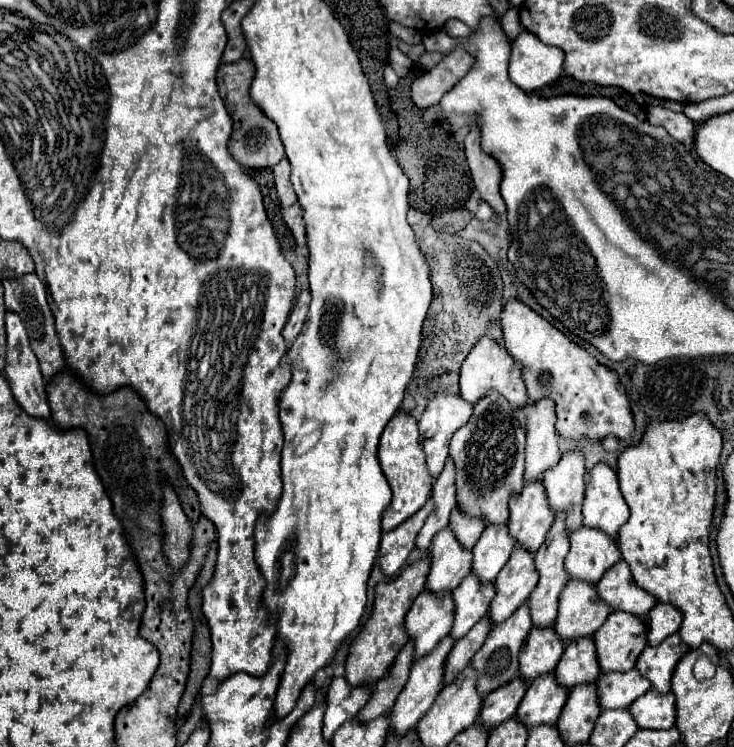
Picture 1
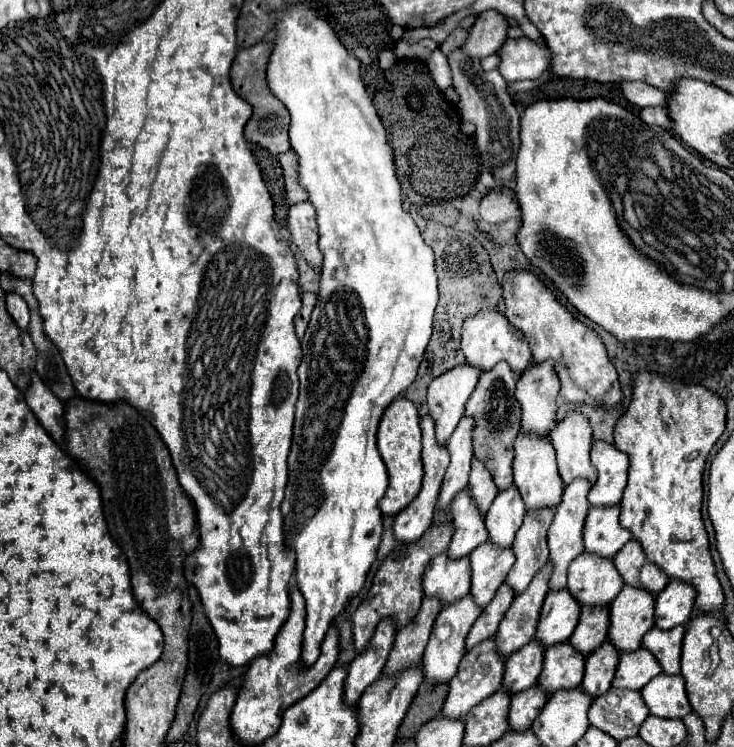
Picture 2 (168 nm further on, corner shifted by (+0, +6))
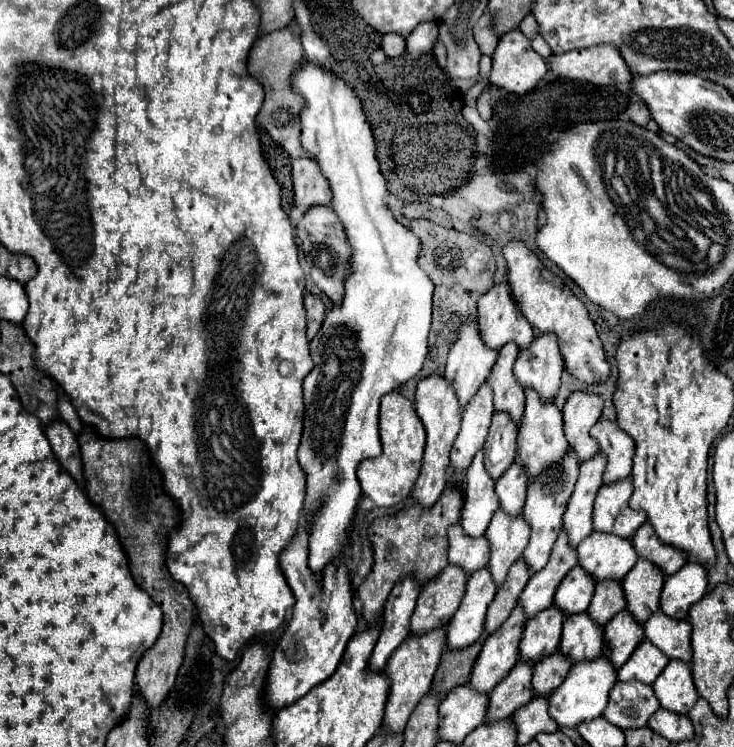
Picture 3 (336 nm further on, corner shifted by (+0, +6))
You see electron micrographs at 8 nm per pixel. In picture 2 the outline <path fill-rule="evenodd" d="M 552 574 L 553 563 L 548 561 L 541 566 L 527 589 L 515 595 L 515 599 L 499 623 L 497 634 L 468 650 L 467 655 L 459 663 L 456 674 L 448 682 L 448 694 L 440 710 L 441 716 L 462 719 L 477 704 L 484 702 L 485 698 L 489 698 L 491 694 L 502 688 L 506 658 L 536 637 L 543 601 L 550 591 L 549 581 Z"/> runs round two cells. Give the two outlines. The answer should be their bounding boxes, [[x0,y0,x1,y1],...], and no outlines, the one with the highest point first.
[[495,562,553,659],[440,636,505,719]]

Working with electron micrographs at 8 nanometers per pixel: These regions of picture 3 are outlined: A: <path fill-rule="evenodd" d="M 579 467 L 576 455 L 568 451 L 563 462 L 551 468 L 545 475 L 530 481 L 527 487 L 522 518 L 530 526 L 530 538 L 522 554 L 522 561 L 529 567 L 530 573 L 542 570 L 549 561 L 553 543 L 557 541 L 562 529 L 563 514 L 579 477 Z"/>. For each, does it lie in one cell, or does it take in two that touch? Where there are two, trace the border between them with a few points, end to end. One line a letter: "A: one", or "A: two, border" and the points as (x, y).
A: one

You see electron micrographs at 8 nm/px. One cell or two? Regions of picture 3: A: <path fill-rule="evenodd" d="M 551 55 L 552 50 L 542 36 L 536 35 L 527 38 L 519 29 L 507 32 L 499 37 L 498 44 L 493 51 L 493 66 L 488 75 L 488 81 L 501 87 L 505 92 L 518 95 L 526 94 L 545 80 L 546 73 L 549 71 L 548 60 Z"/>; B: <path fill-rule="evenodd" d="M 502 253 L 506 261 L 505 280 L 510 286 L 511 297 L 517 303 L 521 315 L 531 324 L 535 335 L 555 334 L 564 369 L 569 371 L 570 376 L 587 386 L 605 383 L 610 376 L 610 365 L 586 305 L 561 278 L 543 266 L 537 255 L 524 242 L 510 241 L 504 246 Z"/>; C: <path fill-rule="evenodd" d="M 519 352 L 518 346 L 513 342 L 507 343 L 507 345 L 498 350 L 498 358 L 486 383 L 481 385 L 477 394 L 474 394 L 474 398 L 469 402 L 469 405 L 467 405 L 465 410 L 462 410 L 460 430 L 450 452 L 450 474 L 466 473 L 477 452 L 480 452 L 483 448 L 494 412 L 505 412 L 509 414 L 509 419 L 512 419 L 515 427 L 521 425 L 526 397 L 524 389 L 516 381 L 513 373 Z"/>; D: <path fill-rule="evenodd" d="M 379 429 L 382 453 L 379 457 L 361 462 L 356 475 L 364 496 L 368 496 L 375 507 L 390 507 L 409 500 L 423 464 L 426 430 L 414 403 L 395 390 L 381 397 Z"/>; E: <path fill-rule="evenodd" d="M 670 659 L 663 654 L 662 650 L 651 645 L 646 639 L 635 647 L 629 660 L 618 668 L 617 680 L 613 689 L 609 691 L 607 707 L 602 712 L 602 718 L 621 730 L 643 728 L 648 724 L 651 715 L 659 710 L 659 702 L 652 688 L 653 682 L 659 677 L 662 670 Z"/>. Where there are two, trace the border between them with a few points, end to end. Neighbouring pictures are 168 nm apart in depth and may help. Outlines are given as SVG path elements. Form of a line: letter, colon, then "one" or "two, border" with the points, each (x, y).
A: two, border (530, 38), (529, 43), (531, 46), (547, 61)
B: one
C: two, border (487, 382), (493, 396), (494, 411)
D: one
E: two, border (618, 682), (636, 680), (651, 685)

